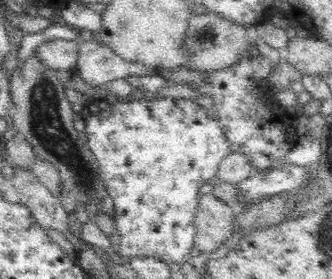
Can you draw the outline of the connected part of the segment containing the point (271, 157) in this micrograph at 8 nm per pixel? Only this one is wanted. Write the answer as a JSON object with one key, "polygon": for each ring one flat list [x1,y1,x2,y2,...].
{"polygon":[[253,48,237,65,225,70,204,71,203,83,191,83,201,96,213,99,213,109,221,128,225,129,230,153,247,156,253,172,259,169,269,172,289,166,285,156,300,137,293,117,274,103,276,89,267,81,267,77,275,69,271,68,257,48]]}

